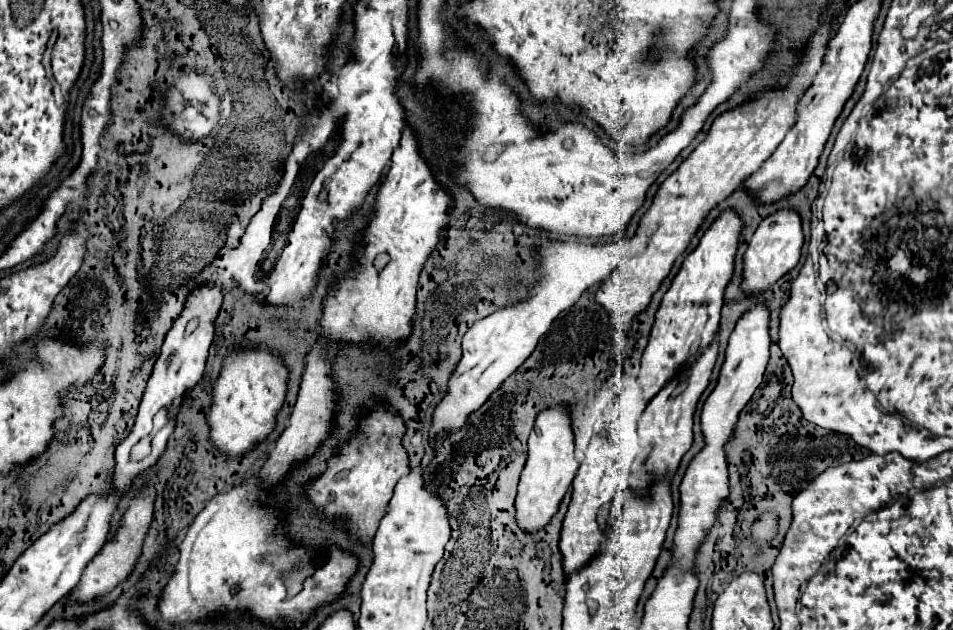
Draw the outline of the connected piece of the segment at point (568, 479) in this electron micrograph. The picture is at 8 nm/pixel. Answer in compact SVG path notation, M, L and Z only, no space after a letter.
M556 406L540 412L536 418L534 430L528 438L528 458L526 466L520 474L518 494L516 494L516 522L520 530L534 534L546 528L552 516L558 512L558 506L568 492L578 470L578 462L574 460L574 434L570 428L570 410L568 406Z

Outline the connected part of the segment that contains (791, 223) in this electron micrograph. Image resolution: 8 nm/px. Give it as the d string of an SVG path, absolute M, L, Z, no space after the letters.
M780 210L762 220L744 254L744 268L742 268L744 280L740 284L742 292L748 296L766 292L774 282L778 282L786 272L790 272L798 264L802 244L804 244L802 220L794 210Z

